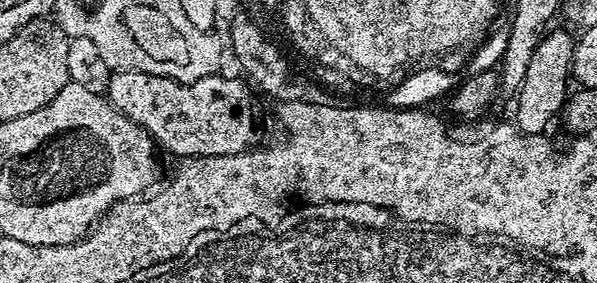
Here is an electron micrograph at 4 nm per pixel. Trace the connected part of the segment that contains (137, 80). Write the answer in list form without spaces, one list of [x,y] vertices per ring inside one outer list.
[[[117,70],[111,76],[106,97],[138,124],[159,147],[177,154],[177,159],[217,158],[242,154],[256,138],[256,106],[245,79],[227,78],[227,73],[208,74],[193,82],[176,82],[141,70]]]

